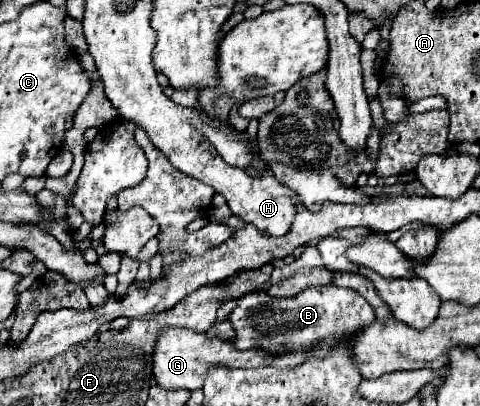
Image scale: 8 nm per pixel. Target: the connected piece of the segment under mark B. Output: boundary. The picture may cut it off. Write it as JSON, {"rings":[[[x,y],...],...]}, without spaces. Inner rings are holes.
{"rings":[[[312,287],[290,299],[268,297],[268,301],[238,301],[230,311],[228,321],[236,329],[236,347],[260,347],[266,351],[282,353],[286,347],[318,347],[332,333],[350,337],[358,327],[376,319],[370,303],[352,289],[344,287]]]}

